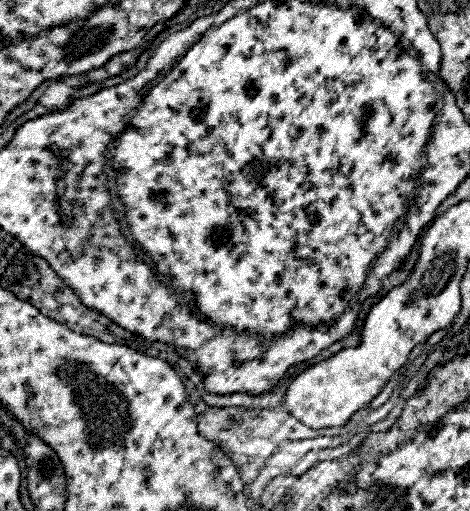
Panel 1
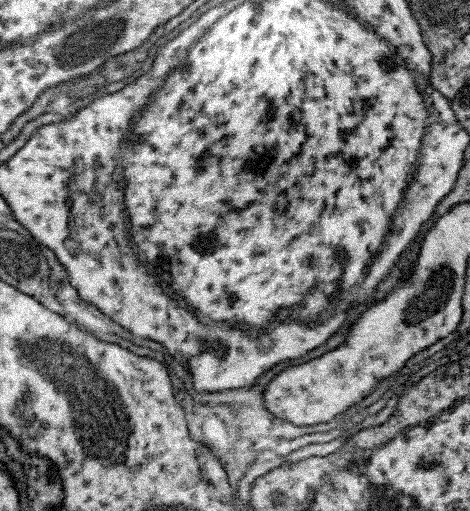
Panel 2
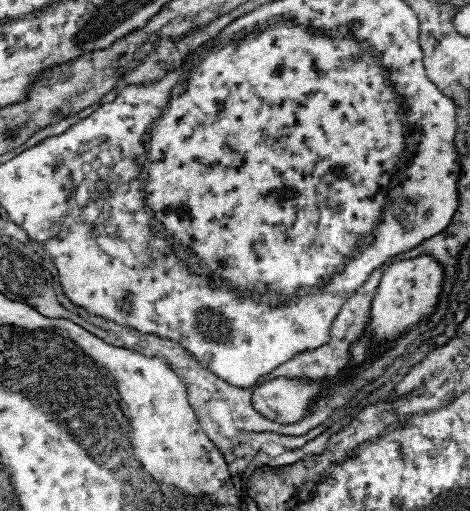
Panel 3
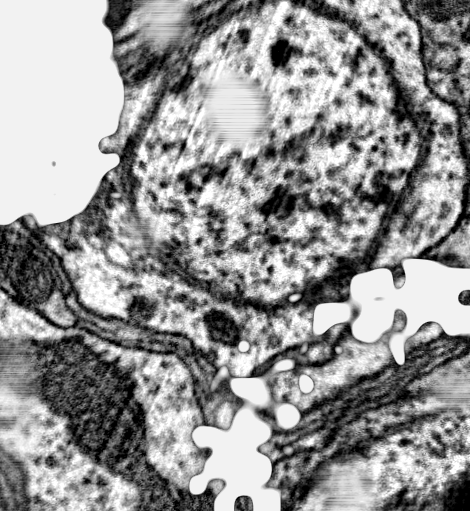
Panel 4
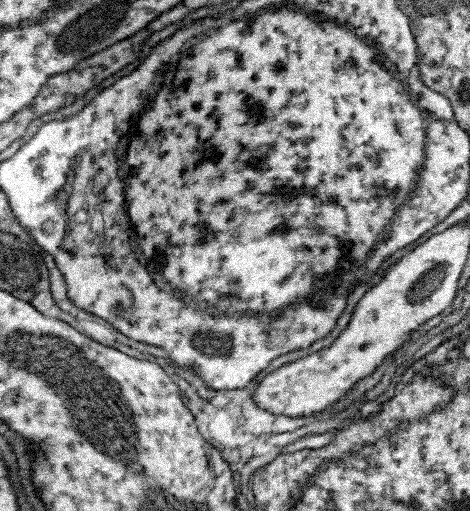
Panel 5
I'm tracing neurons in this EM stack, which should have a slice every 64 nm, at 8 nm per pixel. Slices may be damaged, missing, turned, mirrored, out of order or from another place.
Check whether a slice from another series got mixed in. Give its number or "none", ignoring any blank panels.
none

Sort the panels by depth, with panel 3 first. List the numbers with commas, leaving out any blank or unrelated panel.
3, 4, 5, 2, 1

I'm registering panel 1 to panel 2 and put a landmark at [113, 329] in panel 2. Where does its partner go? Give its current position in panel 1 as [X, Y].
[120, 332]

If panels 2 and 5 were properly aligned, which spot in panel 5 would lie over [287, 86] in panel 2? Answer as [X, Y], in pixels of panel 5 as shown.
[286, 95]

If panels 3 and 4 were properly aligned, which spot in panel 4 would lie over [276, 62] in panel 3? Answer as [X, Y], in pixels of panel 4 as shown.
[279, 45]

